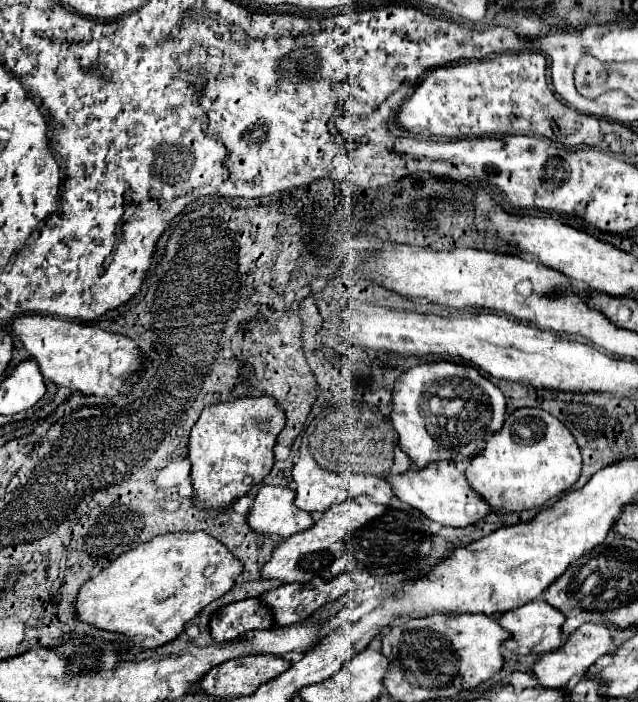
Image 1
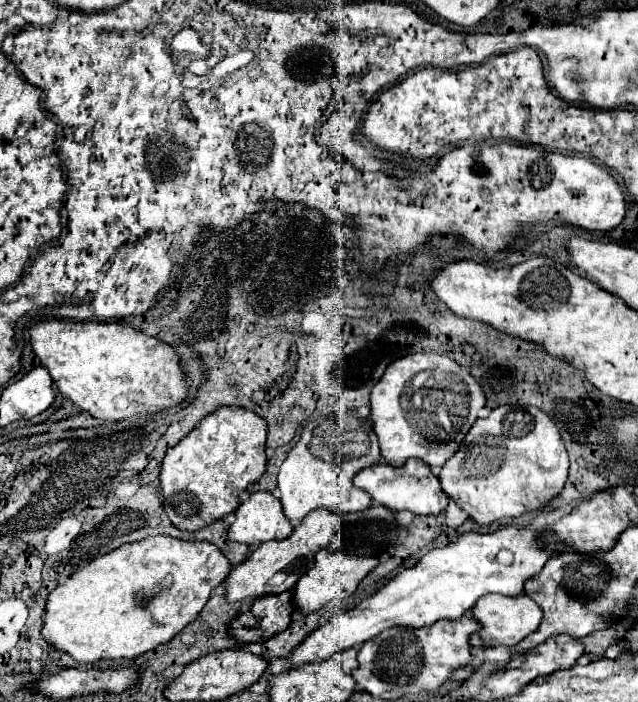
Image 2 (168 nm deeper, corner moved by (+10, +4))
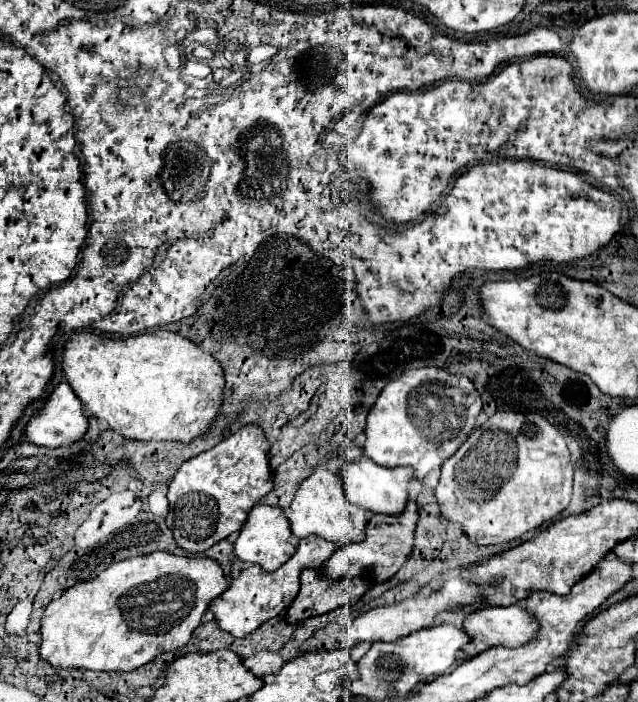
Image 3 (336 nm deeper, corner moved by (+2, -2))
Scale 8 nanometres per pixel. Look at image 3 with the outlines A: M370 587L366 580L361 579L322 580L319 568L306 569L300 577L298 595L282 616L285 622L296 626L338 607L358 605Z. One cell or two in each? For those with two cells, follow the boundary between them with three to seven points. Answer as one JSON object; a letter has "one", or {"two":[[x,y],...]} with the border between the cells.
{"A":"one"}

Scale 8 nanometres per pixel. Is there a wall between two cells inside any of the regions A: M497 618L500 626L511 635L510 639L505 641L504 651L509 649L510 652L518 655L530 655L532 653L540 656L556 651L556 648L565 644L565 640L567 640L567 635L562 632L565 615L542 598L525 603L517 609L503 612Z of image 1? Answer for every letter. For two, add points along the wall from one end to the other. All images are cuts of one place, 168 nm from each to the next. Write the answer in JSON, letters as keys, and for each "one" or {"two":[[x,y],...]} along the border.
{"A":"one"}

